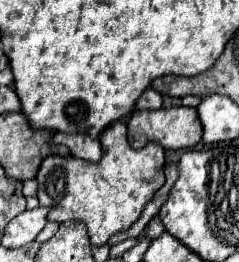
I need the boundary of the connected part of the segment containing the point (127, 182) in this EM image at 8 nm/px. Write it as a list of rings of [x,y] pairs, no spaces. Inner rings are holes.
[[[114,123],[110,127],[112,129],[106,129],[100,135],[102,159],[98,163],[82,161],[76,157],[50,155],[42,161],[40,171],[36,175],[38,201],[42,207],[50,207],[48,221],[86,223],[92,245],[104,245],[114,233],[126,231],[130,223],[136,223],[146,203],[164,185],[166,159],[162,145],[148,143],[142,149],[132,149],[122,129],[114,129],[126,125]]]

